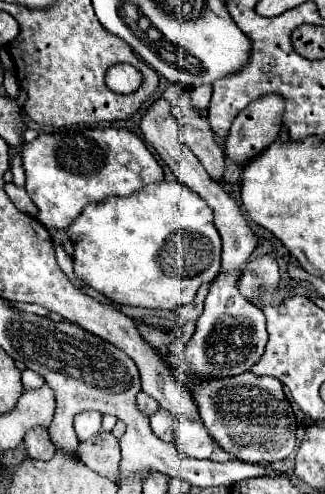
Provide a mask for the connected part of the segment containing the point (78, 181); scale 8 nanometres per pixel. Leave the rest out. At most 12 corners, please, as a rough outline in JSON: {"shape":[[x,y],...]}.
{"shape":[[123,128],[39,134],[21,150],[45,228],[163,180]]}

